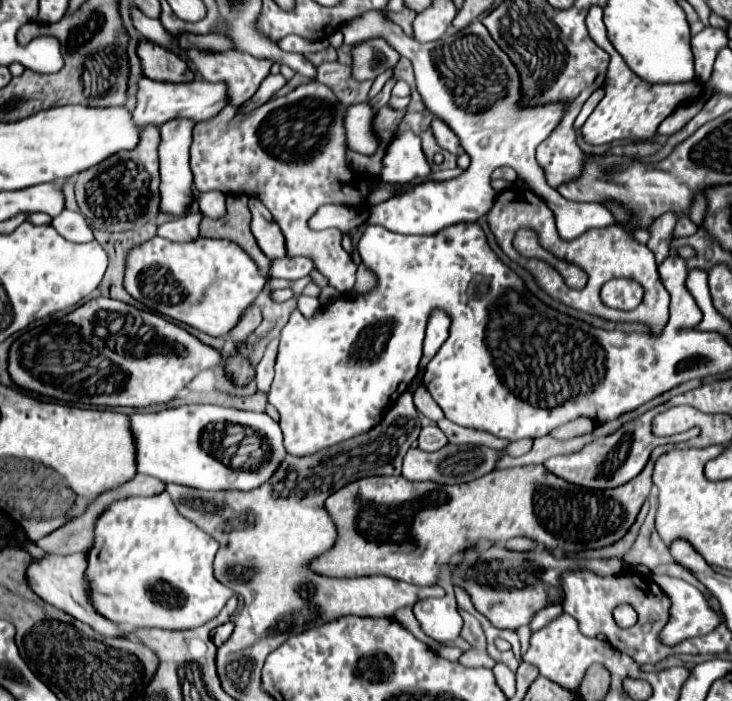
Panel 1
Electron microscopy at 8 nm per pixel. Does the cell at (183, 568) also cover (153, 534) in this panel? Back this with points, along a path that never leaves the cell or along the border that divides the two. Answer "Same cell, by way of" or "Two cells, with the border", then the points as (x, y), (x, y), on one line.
Same cell, by way of (165, 550)

